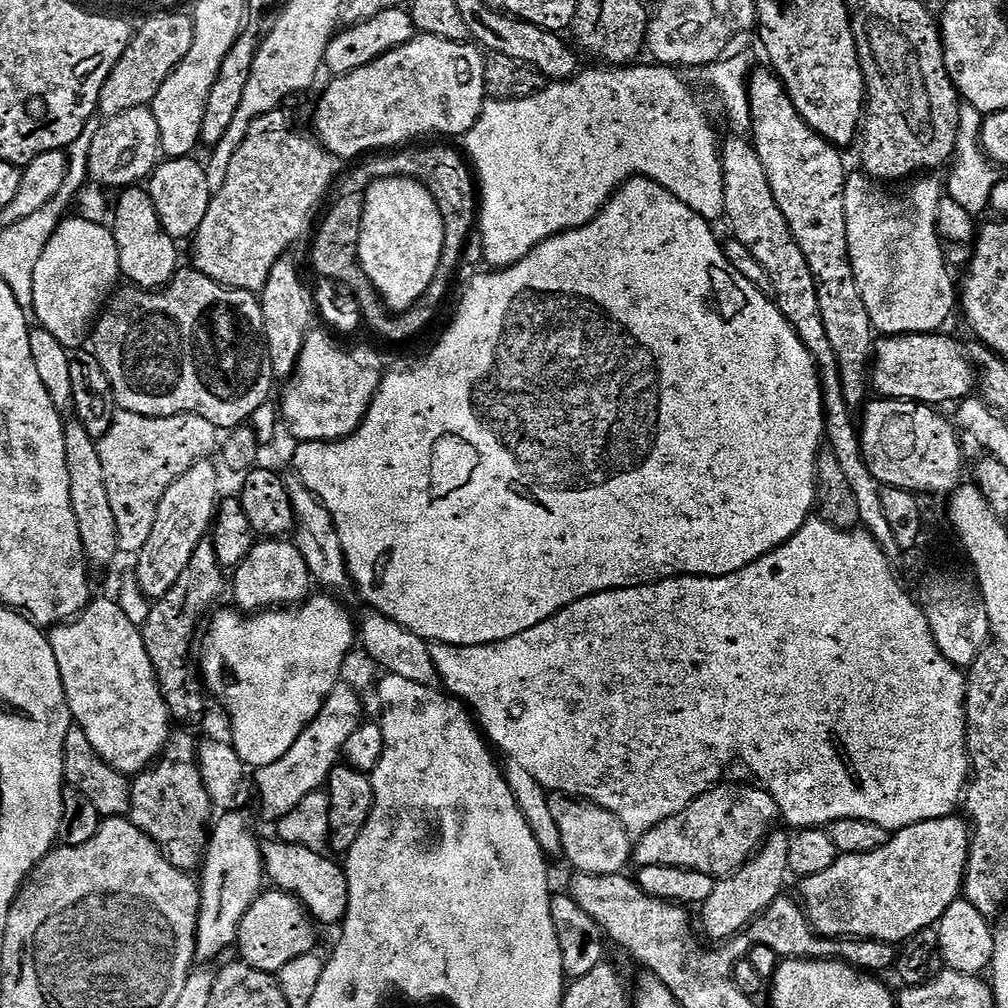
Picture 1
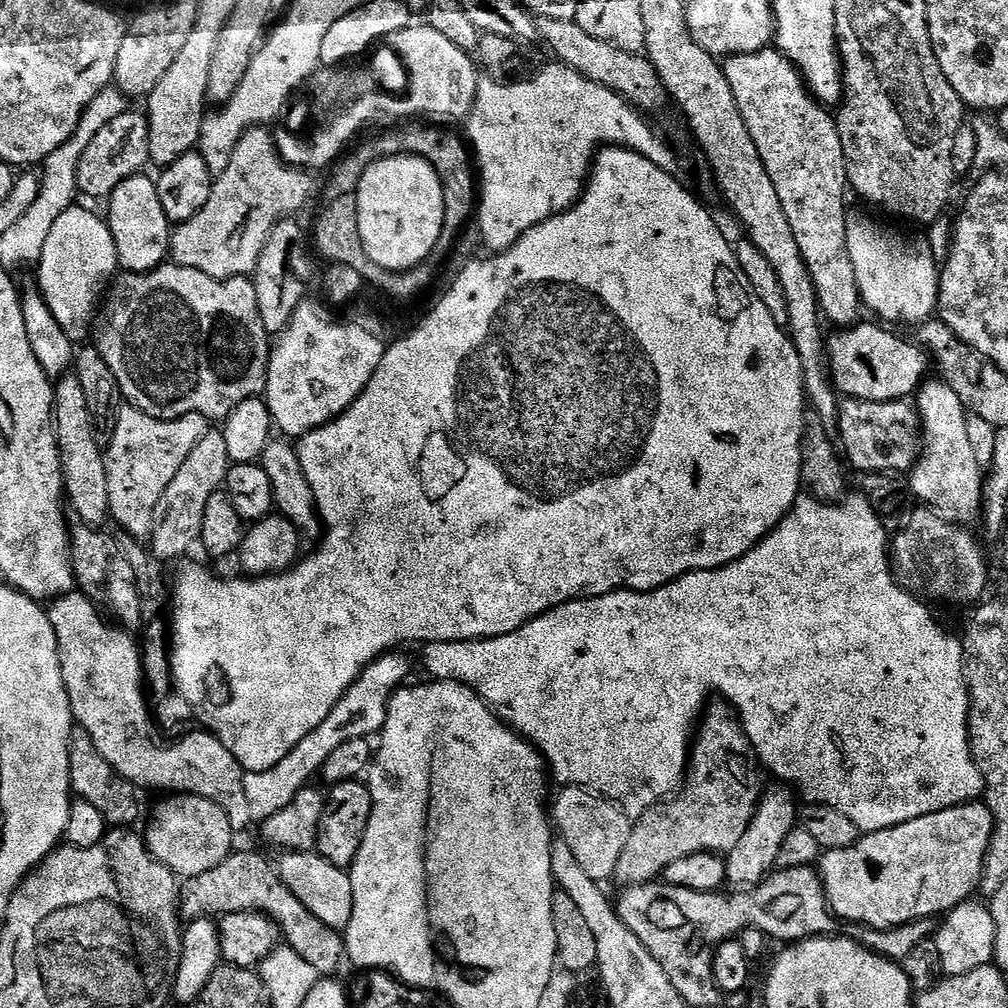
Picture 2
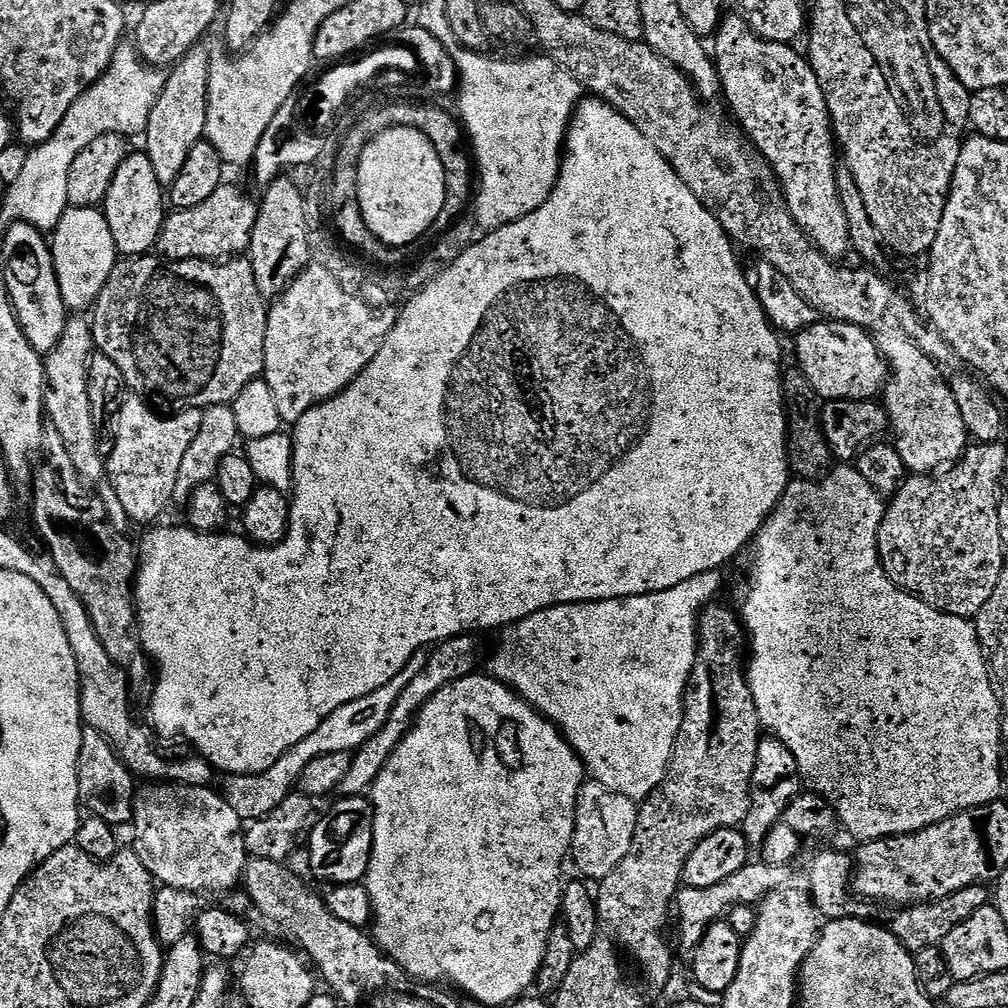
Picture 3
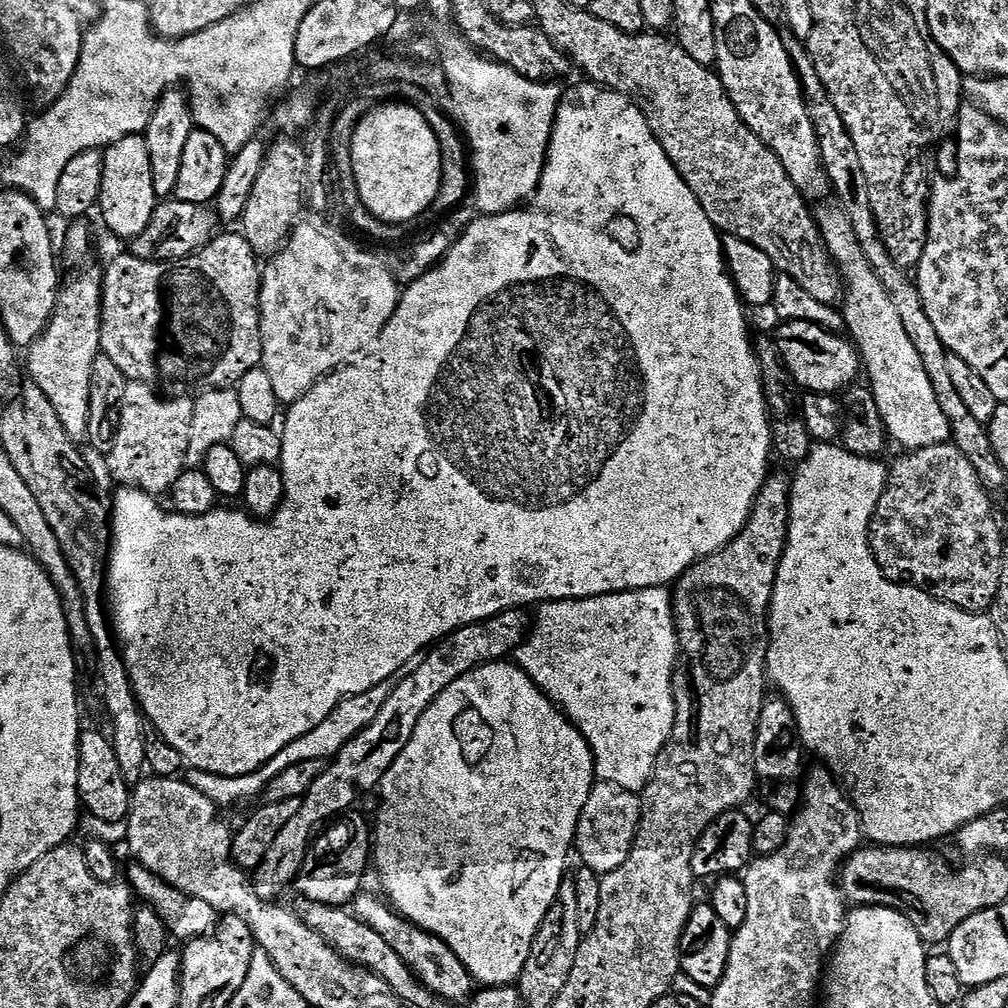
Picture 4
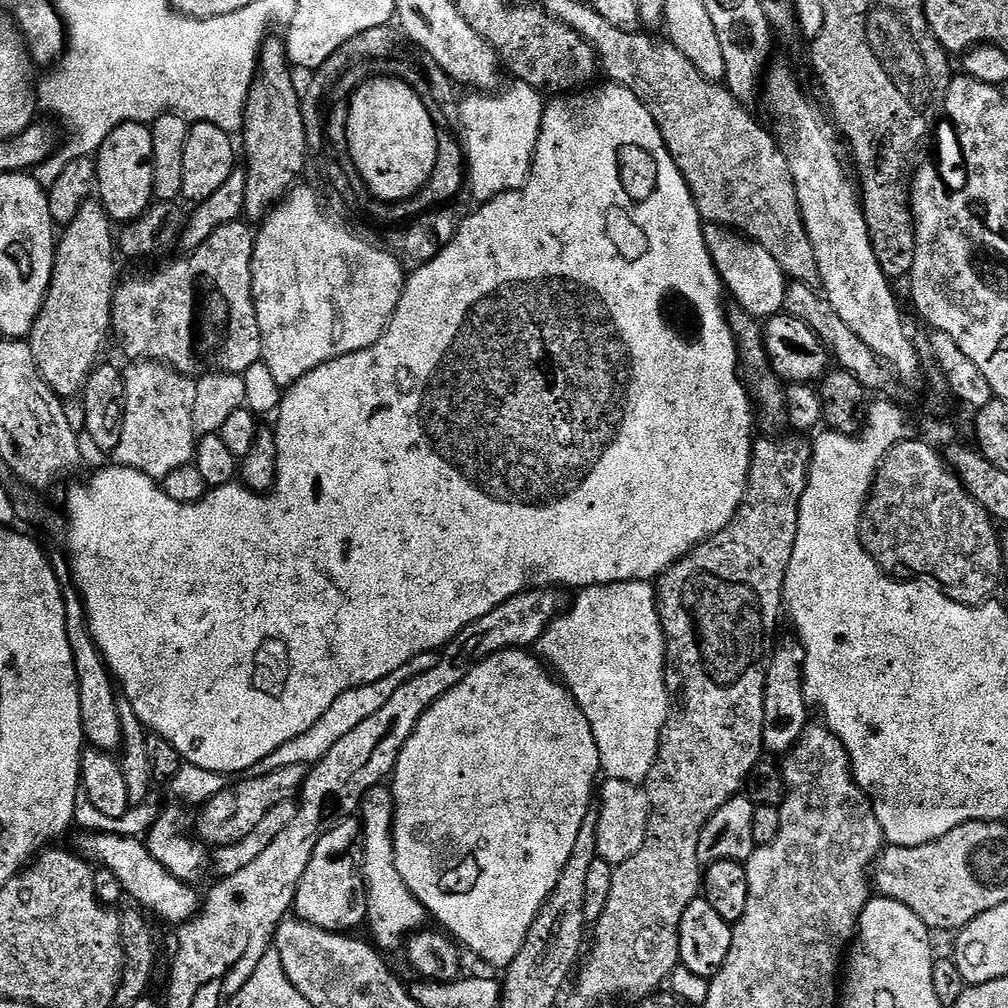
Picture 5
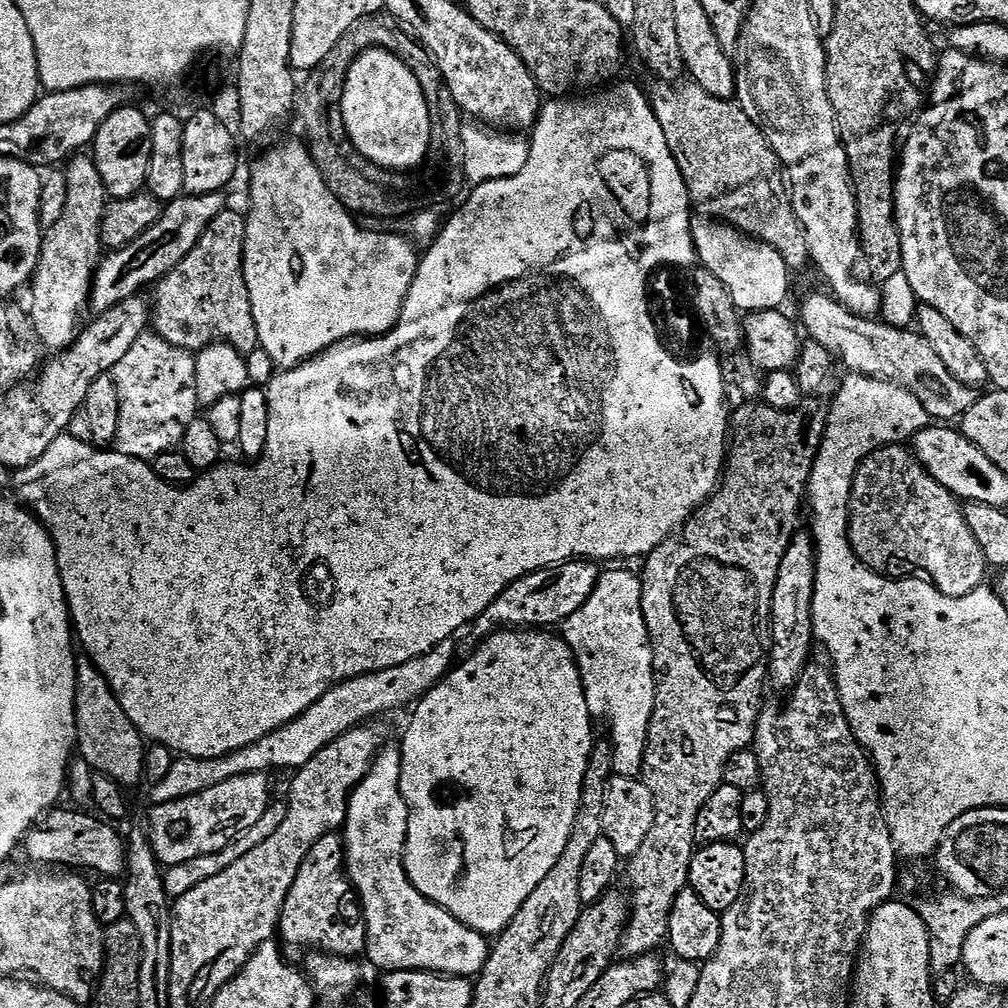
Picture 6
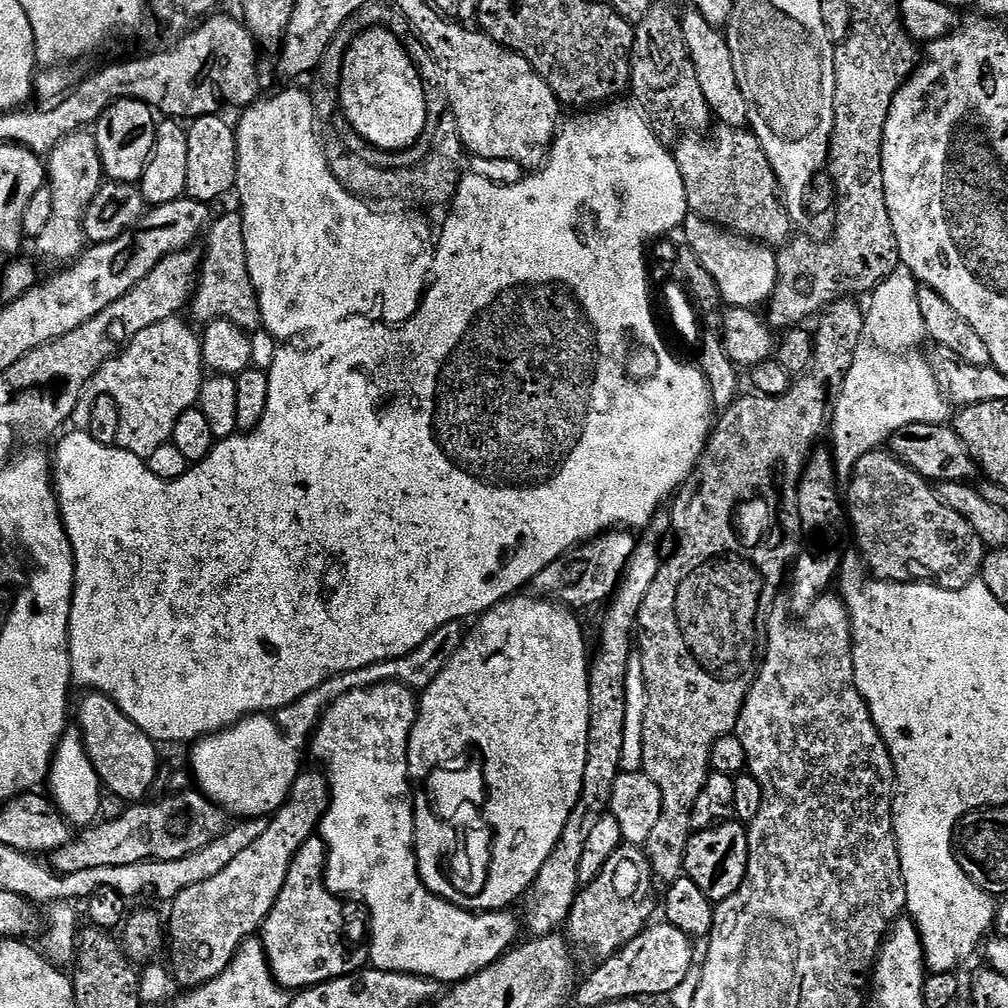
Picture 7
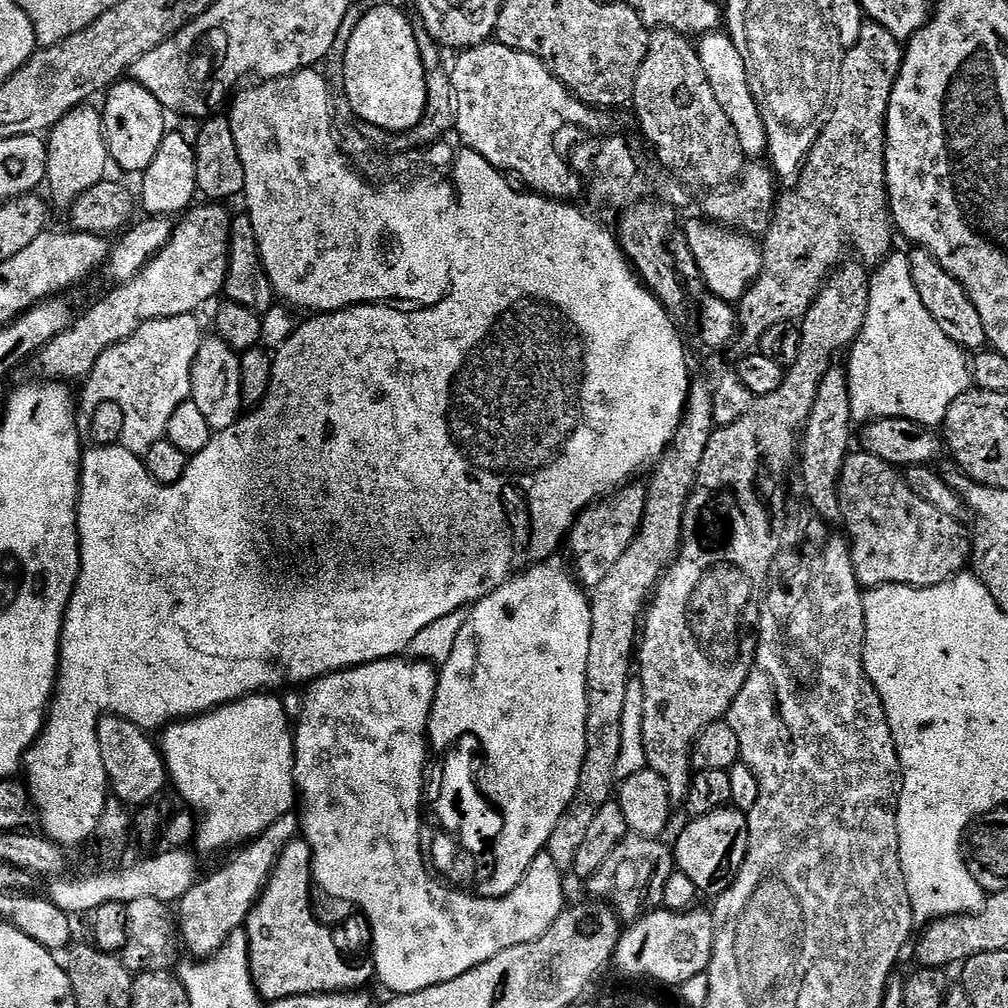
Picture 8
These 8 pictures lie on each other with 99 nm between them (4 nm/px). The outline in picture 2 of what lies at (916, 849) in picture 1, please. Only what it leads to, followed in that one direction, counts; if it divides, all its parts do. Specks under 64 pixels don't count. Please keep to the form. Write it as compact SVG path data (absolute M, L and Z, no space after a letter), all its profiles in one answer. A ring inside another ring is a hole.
M973 802L971 804L959 804L956 808L947 808L934 814L926 814L922 818L914 818L905 824L899 824L886 830L878 830L861 835L855 844L848 848L829 848L821 855L818 861L818 871L824 881L824 893L828 898L828 906L837 921L849 920L852 924L869 924L872 930L891 930L900 928L904 924L912 924L915 920L932 920L943 917L945 914L958 907L959 904L971 901L972 895L977 895L980 882L984 879L984 863L988 858L988 847L992 842L992 832L996 829L996 819L987 803Z

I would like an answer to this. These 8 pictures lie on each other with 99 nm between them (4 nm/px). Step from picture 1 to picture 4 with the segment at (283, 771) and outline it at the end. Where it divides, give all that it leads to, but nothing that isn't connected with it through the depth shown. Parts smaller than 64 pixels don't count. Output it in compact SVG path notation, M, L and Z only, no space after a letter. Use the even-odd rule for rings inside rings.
M391 679L374 686L374 690L366 690L362 694L354 694L350 698L346 698L323 722L318 722L318 726L314 726L314 730L310 730L310 734L302 734L302 738L294 738L294 742L290 742L290 746L286 746L286 750L282 750L282 754L274 754L274 758L270 758L270 762L266 762L261 768L250 774L219 776L210 774L206 770L192 768L189 771L190 774L186 776L186 780L190 786L200 790L202 794L210 798L211 802L224 810L231 804L238 803L239 800L252 800L255 796L259 797L270 786L270 782L274 782L274 778L278 778L278 774L282 774L282 770L294 766L294 762L306 762L307 760L327 762L331 760L338 754L338 750L342 750L342 746L346 746L346 742L350 742L350 738L362 734L362 730L366 730L366 726L370 726L370 722L374 722L374 718L378 718L378 710L382 710L382 706L386 706L386 698L390 698L390 694L394 694L395 689L396 680Z

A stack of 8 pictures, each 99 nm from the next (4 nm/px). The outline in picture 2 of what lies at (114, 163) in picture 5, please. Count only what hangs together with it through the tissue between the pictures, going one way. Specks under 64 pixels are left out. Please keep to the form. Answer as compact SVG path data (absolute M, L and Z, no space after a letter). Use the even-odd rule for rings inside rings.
M137 174L126 178L112 191L107 204L106 221L117 247L119 267L124 272L152 272L169 259L173 225L166 218L166 210L162 210L153 177Z

